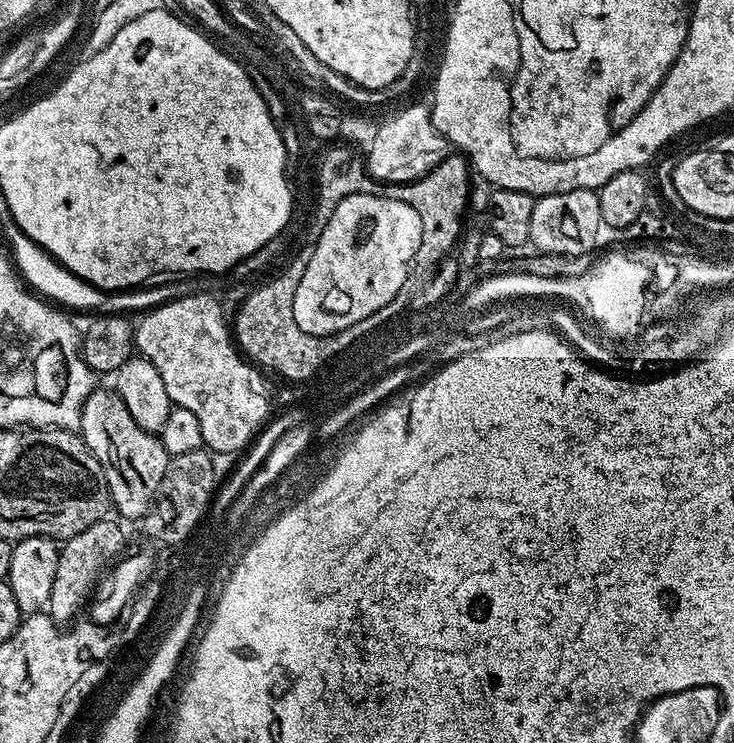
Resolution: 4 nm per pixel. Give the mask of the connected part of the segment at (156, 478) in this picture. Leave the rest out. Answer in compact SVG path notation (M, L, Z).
M103 386L97 387L86 398L78 434L83 438L84 445L92 451L94 458L98 458L106 474L108 492L112 496L111 507L115 511L117 508L125 516L125 521L136 520L139 516L147 517L170 459L161 437L157 433L142 430L142 426L138 426L134 418L130 418L126 402L122 402L115 390L108 389L107 392Z

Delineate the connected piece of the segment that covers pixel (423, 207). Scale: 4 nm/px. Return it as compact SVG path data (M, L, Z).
M342 147L344 148L330 149L320 160L320 169L316 172L320 189L314 192L314 198L320 201L320 212L336 208L338 202L342 202L342 198L350 198L350 194L363 192L394 198L406 202L406 206L414 206L414 210L418 210L418 218L422 218L422 242L408 271L412 280L408 281L407 288L412 290L414 286L424 284L434 275L439 265L453 255L452 247L460 236L460 227L464 224L464 211L468 208L469 161L463 155L449 154L420 180L409 184L385 184L367 172L365 157L355 147Z

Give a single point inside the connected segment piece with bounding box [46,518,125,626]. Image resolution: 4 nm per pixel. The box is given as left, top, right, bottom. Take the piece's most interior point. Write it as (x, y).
(83, 557)

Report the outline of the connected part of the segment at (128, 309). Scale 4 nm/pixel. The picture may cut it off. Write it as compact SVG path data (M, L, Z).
M28 236L25 240L20 240L20 244L16 244L16 249L10 253L19 275L23 277L41 297L47 298L49 301L55 302L65 309L100 308L105 304L105 306L108 307L105 309L107 309L109 313L133 314L132 312L137 311L136 313L139 313L141 310L151 310L161 304L167 304L174 296L174 292L172 292L172 288L168 284L160 284L157 288L144 286L139 290L121 290L115 294L109 294L96 288L93 284L86 283L80 276L75 276L69 268L58 263L53 256L48 255L39 244L34 243Z

